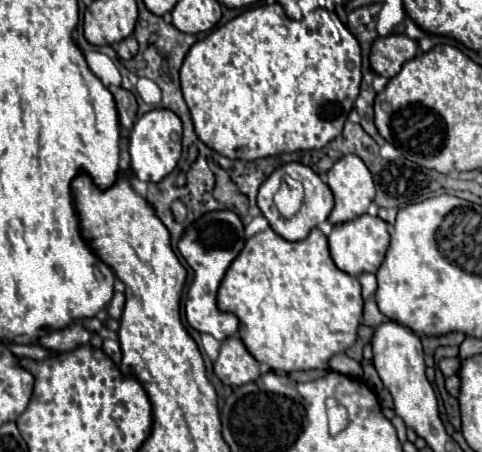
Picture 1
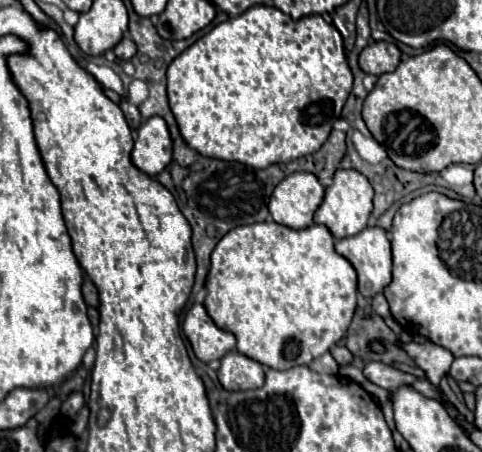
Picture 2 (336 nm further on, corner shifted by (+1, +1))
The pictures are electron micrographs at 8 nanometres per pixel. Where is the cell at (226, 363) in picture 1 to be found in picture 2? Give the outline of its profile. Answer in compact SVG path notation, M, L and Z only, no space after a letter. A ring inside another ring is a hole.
M230 351L220 361L218 381L226 391L258 389L264 383L264 371L258 361L252 361L238 351Z

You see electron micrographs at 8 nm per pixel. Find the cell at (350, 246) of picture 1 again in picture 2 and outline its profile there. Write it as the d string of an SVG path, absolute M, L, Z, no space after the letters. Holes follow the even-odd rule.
M366 227L358 235L336 241L336 251L346 257L358 273L358 291L370 299L390 281L392 251L386 231Z

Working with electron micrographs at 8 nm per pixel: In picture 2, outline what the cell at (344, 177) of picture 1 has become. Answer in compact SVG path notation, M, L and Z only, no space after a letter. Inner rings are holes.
M338 169L334 173L334 183L326 187L326 195L318 211L314 213L314 223L322 223L330 229L334 239L350 237L360 233L368 225L368 217L372 213L372 197L374 189L370 181L356 169Z

